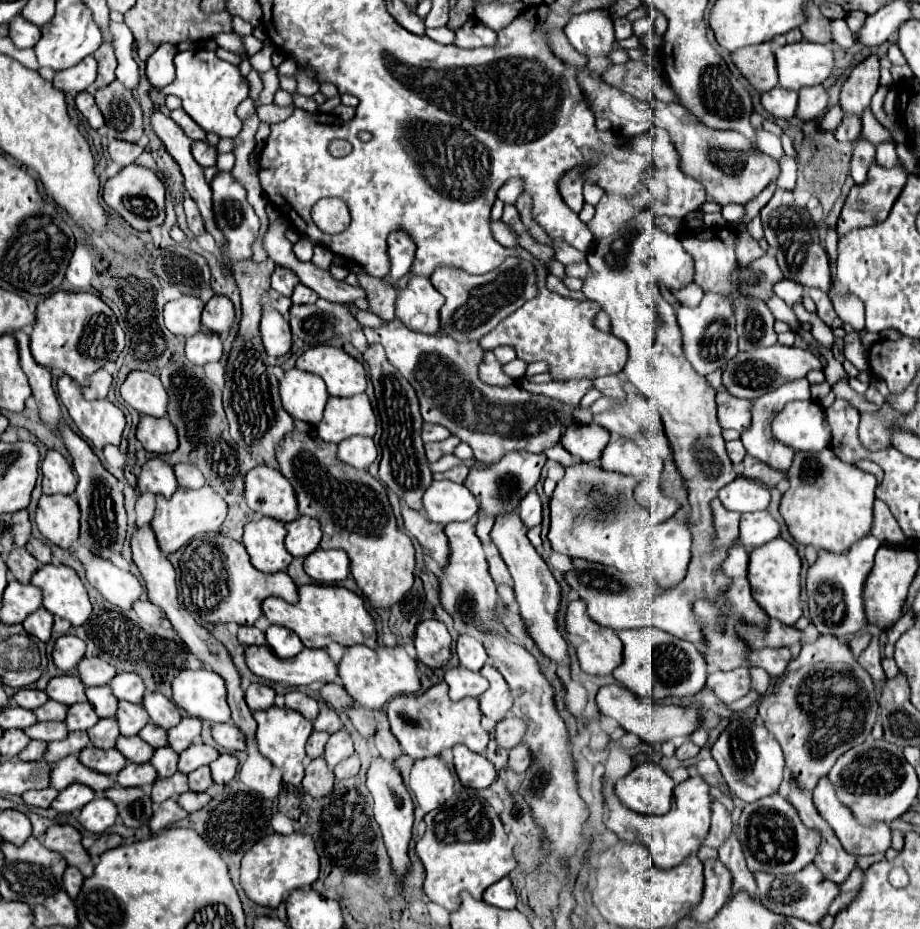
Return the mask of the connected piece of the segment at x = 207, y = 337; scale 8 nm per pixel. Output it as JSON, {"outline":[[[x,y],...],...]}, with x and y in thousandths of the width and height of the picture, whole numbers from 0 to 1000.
{"outline":[[[220,354],[202,367],[202,384],[211,393],[224,393],[228,389],[239,389],[241,367],[228,354]]]}

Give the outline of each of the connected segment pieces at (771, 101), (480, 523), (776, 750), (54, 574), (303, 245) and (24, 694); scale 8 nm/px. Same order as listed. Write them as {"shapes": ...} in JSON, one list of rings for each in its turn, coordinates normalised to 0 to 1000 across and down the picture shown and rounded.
{"shapes":[[[[843,91],[841,96],[828,100],[828,113],[837,124],[859,128],[865,124],[867,100],[859,98],[859,96],[850,96],[848,91]]],[[[520,550],[520,554],[517,554],[517,574],[524,580],[524,584],[526,587],[533,587],[533,589],[537,589],[535,578],[533,578],[535,565],[537,565],[537,559],[535,557],[528,557],[528,554],[522,554],[522,550]]],[[[796,772],[791,783],[783,789],[778,800],[774,802],[774,815],[780,821],[791,847],[811,864],[817,864],[826,858],[839,856],[846,851],[852,834],[852,815],[846,798],[824,780],[822,776],[813,776],[807,772]]],[[[46,608],[33,628],[46,634],[46,651],[57,662],[76,668],[80,675],[89,673],[98,664],[100,651],[96,647],[93,632],[78,610]]],[[[326,256],[322,263],[318,264],[318,270],[326,281],[337,281],[340,276],[340,263],[330,256]]],[[[22,742],[15,746],[13,752],[15,752],[15,759],[20,759],[20,761],[39,763],[52,752],[52,748],[48,744],[41,744],[41,742]]]]}

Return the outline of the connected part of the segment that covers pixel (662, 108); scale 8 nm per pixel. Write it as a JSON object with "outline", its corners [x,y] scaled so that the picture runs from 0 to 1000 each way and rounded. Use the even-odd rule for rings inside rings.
{"outline":[[[711,111],[711,135],[726,141],[737,167],[739,182],[761,195],[772,216],[780,221],[809,221],[820,214],[837,195],[848,188],[848,178],[833,165],[817,158],[813,150],[798,141],[776,141],[763,135],[750,119],[735,111]]]}

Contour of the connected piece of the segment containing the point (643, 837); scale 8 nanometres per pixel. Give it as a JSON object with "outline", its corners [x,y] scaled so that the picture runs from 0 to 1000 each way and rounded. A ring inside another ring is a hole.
{"outline":[[[750,836],[741,843],[737,843],[735,849],[733,849],[730,869],[720,879],[696,877],[696,875],[689,875],[687,871],[683,871],[683,869],[678,869],[672,862],[672,858],[667,854],[667,845],[663,841],[657,841],[657,851],[654,854],[657,854],[659,867],[663,869],[659,890],[663,895],[667,895],[678,905],[700,907],[707,914],[711,929],[720,935],[728,935],[733,931],[739,931],[746,922],[757,918],[759,912],[761,912],[761,905],[767,901],[767,897],[772,892],[772,877],[774,877],[772,875],[772,867],[774,867],[772,845],[763,836]]]}

